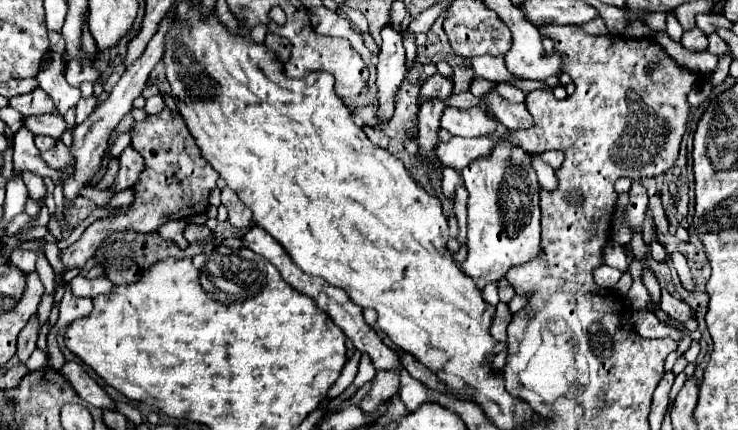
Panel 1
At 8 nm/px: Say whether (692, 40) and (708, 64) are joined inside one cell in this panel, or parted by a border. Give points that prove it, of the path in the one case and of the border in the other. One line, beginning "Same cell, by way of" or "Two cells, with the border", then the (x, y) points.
Two cells, with the border (680, 42), (682, 43), (682, 47), (684, 47), (684, 49), (687, 49), (692, 53), (699, 53), (708, 50)

